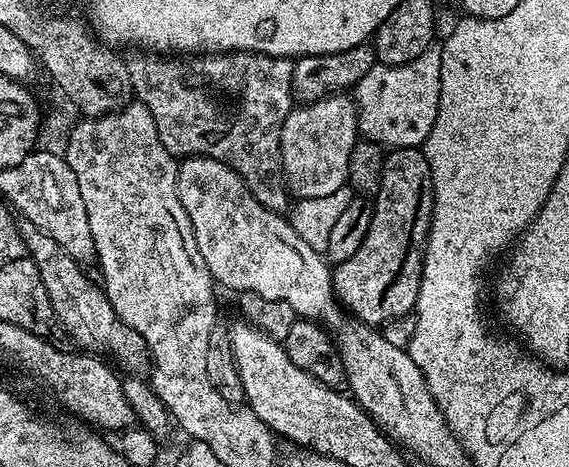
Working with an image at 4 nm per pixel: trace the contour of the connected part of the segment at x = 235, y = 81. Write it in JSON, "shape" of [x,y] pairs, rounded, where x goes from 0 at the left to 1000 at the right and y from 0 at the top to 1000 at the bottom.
{"shape":[[[413,109],[404,116],[334,116],[329,120],[290,120],[272,111],[239,111],[234,124],[223,126],[228,171],[232,173],[232,197],[237,216],[248,218],[271,248],[271,266],[278,274],[278,291],[285,308],[311,340],[322,343],[339,334],[353,338],[374,338],[390,351],[397,351],[417,377],[436,398],[436,409],[467,445],[487,454],[499,454],[508,448],[510,409],[506,392],[499,388],[499,353],[492,332],[492,293],[496,291],[496,266],[503,248],[517,231],[517,203],[513,199],[513,143],[511,124],[490,124],[489,120],[467,120],[466,116],[441,116],[439,111]]]}

